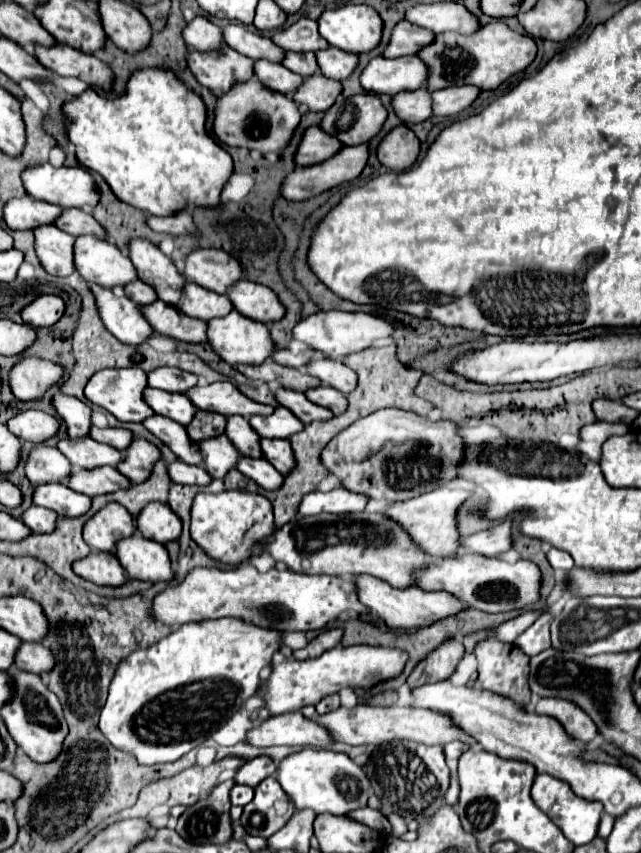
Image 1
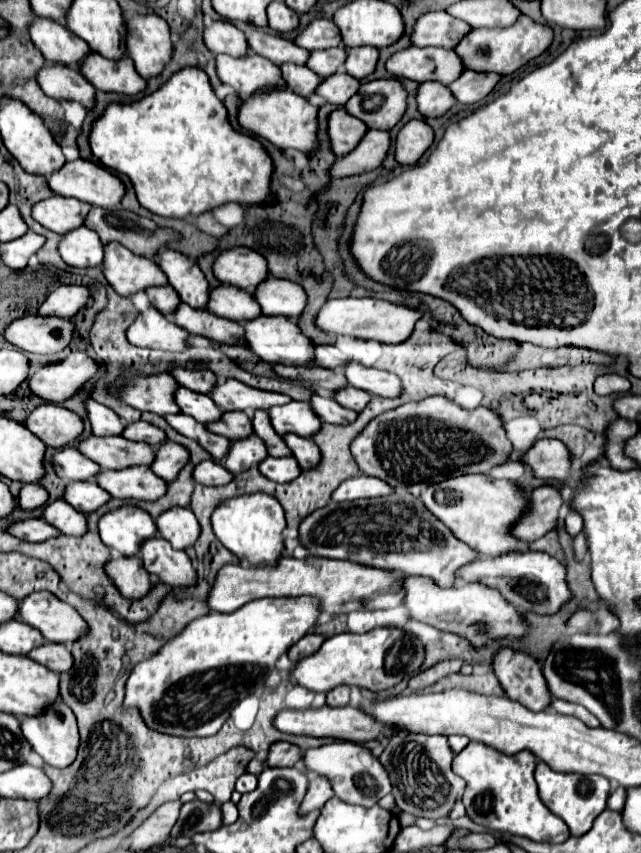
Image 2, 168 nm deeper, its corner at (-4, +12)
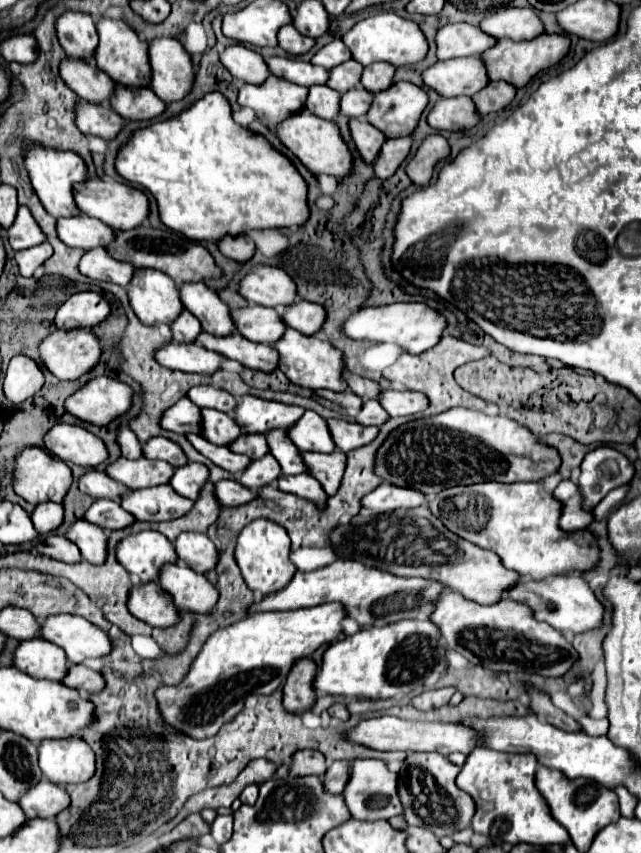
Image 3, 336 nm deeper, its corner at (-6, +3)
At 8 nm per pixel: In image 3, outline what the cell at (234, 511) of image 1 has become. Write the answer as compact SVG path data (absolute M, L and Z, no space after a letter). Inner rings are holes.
M254 519L248 525L244 525L244 529L238 535L234 551L236 563L242 571L242 577L246 579L246 585L252 591L260 591L262 595L280 591L290 583L290 577L294 575L296 567L292 565L288 555L290 555L290 537L282 525L270 519Z

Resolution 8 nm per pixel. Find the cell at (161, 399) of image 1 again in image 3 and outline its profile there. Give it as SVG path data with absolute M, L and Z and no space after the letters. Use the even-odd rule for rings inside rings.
M202 409L202 437L214 441L216 445L228 445L234 441L242 431L238 429L236 421L216 409Z

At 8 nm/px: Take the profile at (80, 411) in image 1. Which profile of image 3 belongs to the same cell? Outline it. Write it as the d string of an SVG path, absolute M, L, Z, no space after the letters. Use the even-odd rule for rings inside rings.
M120 425L118 431L116 431L116 441L120 445L120 451L124 457L142 457L142 445L138 441L138 437L126 427L126 425Z

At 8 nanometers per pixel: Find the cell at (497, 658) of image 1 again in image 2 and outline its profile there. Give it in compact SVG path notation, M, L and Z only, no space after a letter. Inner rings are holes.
M500 650L494 658L494 674L506 696L522 706L540 712L552 704L552 694L548 692L540 664L526 652Z

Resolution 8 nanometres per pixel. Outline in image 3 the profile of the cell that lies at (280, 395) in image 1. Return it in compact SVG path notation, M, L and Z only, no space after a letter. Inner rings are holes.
M328 419L328 429L332 433L332 439L340 451L356 449L366 443L370 443L378 435L378 427L366 427L360 423L352 423L346 419Z

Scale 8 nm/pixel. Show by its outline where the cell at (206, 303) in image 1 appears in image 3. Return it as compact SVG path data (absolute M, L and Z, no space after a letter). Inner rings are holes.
M246 305L234 309L230 315L236 331L256 343L274 343L278 341L278 337L282 337L286 329L280 319L280 313L272 307Z

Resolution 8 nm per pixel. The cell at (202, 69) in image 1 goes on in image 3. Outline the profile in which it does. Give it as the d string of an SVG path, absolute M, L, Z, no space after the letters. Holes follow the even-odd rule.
M270 75L262 85L242 83L238 89L238 103L244 107L252 107L260 121L274 129L282 117L290 113L298 113L302 109L302 101L306 101L306 87Z

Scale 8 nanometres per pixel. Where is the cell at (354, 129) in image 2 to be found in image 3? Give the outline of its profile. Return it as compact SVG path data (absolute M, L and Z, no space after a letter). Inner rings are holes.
M350 119L348 125L350 125L352 141L354 141L356 151L360 153L362 161L372 163L374 157L378 155L378 149L382 147L382 141L386 141L386 137L364 119Z

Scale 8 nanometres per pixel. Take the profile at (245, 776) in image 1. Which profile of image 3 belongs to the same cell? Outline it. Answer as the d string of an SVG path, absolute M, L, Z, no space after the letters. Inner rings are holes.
M296 751L292 755L290 773L292 775L322 775L326 771L326 763L322 759L322 753L318 751Z

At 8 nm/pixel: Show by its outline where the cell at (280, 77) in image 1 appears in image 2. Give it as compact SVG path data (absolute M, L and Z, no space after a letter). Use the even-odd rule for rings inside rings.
M284 64L280 66L282 76L288 84L288 88L292 92L296 92L298 96L312 96L316 92L316 88L322 84L322 78L316 76L316 72L312 72L308 66L296 66L296 64Z

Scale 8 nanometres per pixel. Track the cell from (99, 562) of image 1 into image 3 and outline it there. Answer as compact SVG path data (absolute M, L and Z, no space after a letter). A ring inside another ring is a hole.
M156 581L140 583L130 589L128 611L152 627L170 627L178 621L178 609L174 607L170 593Z

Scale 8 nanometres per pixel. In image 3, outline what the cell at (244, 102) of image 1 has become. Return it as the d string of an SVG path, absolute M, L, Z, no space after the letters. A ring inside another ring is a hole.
M302 109L300 113L294 113L288 119L284 119L282 123L278 123L274 133L278 135L280 143L286 149L290 149L302 161L302 165L308 171L312 171L314 175L326 173L326 175L334 175L334 177L344 177L350 171L350 165L352 165L350 151L348 151L346 143L342 141L340 131L334 121L314 117L312 113L306 113L306 109Z

